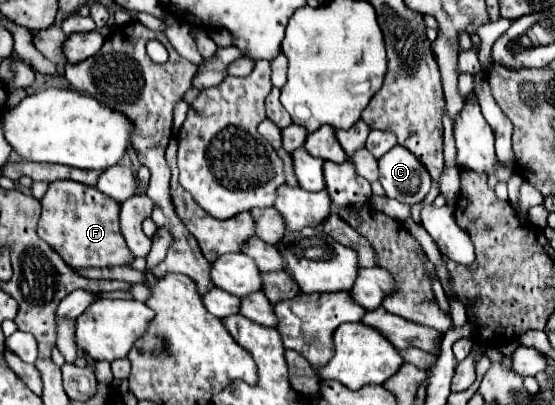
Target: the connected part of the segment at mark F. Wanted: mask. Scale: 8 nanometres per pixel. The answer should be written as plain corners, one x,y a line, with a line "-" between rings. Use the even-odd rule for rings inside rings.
53,181
41,199
41,207
37,235
72,268
113,267
133,261
133,253
119,229
119,203
105,197
99,189
77,181

